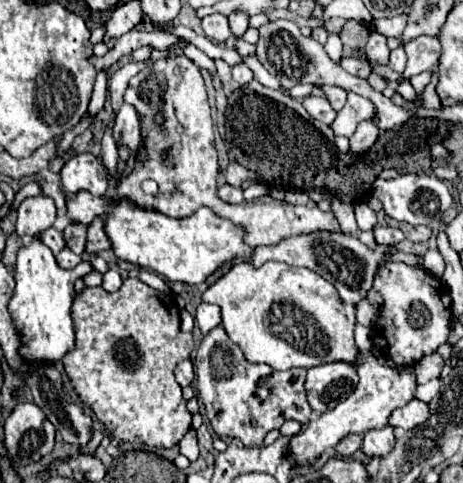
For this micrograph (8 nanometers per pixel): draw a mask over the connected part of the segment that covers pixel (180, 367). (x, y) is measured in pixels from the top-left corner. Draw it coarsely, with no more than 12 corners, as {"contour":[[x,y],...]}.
{"contour":[[192,359],[176,365],[176,381],[182,387],[192,383],[194,365]]}

